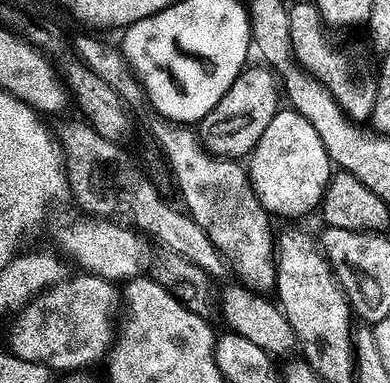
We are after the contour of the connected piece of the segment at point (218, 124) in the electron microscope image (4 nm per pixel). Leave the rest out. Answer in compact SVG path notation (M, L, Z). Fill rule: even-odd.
M245 69L235 84L222 96L218 108L210 112L198 126L198 137L205 150L214 158L244 160L254 153L256 145L282 109L282 90L278 78L271 69ZM281 100L281 103L280 103Z

